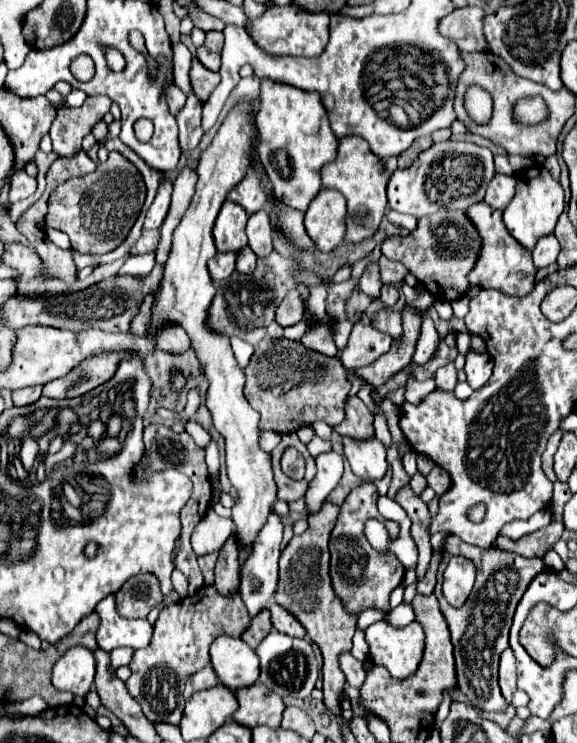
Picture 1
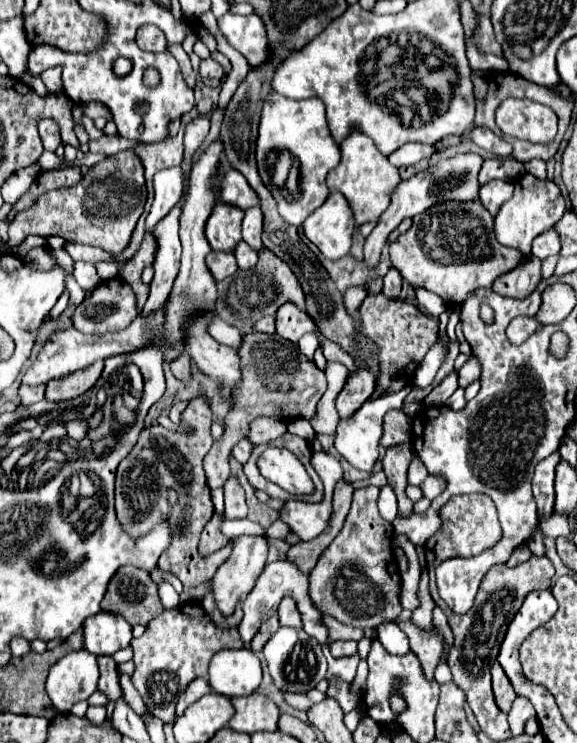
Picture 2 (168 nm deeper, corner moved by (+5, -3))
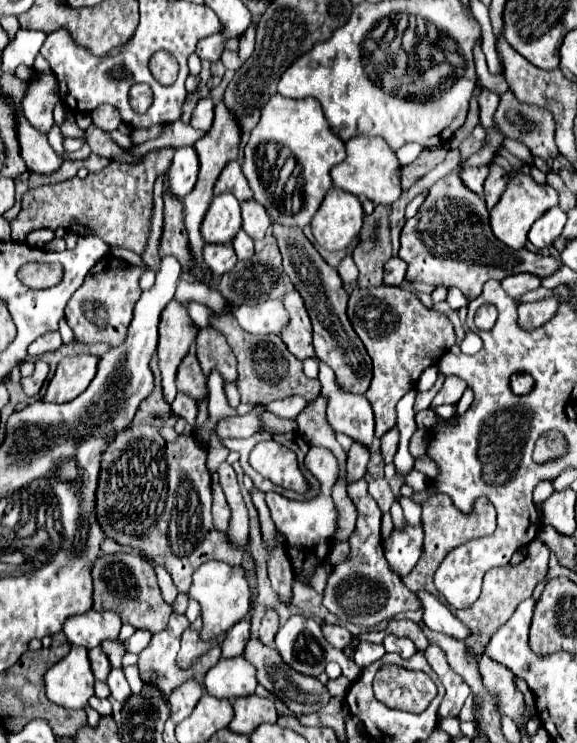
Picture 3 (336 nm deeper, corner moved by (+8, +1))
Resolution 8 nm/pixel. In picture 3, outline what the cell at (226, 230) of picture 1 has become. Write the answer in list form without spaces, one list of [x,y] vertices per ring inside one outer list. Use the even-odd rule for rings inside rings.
[[[229,192],[215,196],[201,222],[203,240],[215,242],[215,244],[225,244],[235,238],[239,228],[241,228],[239,200],[233,198],[233,194],[229,194]]]

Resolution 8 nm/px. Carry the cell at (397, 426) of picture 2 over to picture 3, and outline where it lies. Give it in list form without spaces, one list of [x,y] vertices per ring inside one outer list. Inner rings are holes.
[[[399,286],[355,288],[349,296],[347,314],[371,356],[373,377],[365,398],[371,402],[375,412],[375,436],[381,438],[397,424],[397,402],[417,384],[421,372],[439,362],[437,358],[441,358],[455,344],[455,332],[443,314],[433,308],[425,308],[413,292]]]

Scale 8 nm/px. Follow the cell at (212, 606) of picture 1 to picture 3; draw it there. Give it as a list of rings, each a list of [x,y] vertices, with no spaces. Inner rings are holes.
[[[173,612],[171,618],[169,618],[167,628],[165,628],[163,632],[159,632],[159,634],[153,634],[153,636],[151,636],[151,642],[147,644],[147,648],[143,648],[143,650],[139,652],[139,662],[137,662],[137,666],[139,666],[141,682],[143,682],[143,684],[155,684],[155,686],[161,690],[161,694],[163,694],[165,700],[169,698],[169,694],[171,694],[177,686],[181,686],[181,682],[187,682],[187,680],[193,680],[193,678],[195,678],[195,680],[203,680],[203,676],[207,674],[207,670],[209,670],[217,660],[221,660],[221,648],[215,646],[215,648],[209,650],[205,656],[201,656],[189,670],[181,670],[181,668],[177,666],[177,652],[179,652],[181,634],[183,634],[187,628],[189,628],[187,616]]]

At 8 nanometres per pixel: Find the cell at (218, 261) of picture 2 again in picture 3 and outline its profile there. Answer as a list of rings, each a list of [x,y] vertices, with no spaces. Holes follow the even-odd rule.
[[[231,242],[229,244],[205,244],[203,260],[213,272],[213,276],[221,276],[237,264],[237,256],[235,256]]]

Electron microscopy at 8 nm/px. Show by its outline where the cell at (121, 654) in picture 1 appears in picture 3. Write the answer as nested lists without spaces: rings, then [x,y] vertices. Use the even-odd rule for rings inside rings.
[[[137,630],[129,640],[123,642],[123,646],[125,646],[127,652],[135,652],[137,654],[137,652],[141,652],[145,648],[145,644],[149,644],[149,638],[151,638],[151,632]]]

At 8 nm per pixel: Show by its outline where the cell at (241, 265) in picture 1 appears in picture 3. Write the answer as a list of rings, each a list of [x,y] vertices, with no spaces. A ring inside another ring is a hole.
[[[239,230],[239,234],[233,238],[233,248],[239,260],[249,260],[253,256],[253,240],[243,230]]]

